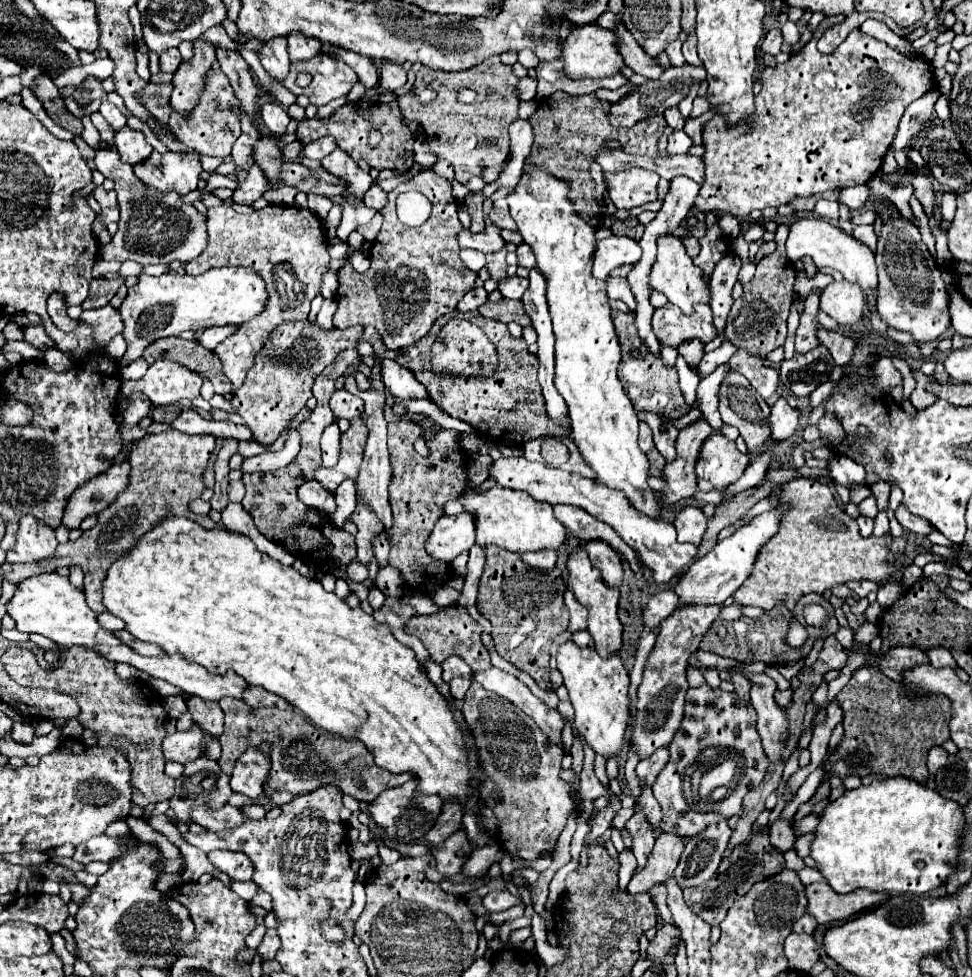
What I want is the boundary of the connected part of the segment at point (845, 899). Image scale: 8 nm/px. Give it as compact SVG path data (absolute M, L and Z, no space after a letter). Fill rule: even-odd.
M812 883L806 885L806 899L808 907L806 911L820 923L832 923L832 921L842 921L850 919L852 915L866 911L874 905L880 905L884 901L884 893L876 895L874 891L864 891L856 889L848 895L836 895L828 883Z

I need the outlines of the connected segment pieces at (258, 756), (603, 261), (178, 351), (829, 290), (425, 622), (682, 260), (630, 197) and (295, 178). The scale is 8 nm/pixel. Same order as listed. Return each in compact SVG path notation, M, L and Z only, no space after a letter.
M250 747L238 761L230 775L230 787L250 799L262 795L262 783L270 771L270 761L256 749Z
M610 235L596 241L592 275L596 275L596 279L606 279L612 269L636 261L640 261L640 243L630 237Z
M180 337L160 339L160 341L150 343L144 349L142 359L148 365L156 363L158 359L176 361L176 363L188 367L190 371L196 371L196 373L204 375L206 379L210 379L218 395L232 391L228 377L224 377L220 371L220 359L216 359L216 355L212 351L206 351L198 341L184 341Z
M832 281L820 293L820 309L842 327L854 327L862 319L864 305L864 291L850 281Z
M448 607L436 615L416 615L416 619L412 619L412 623L408 625L408 633L410 635L416 635L424 647L428 649L430 657L436 661L436 663L442 663L446 657L450 655L458 655L462 657L468 667L474 671L484 671L488 669L492 663L490 663L490 655L486 651L486 647L482 645L482 639L480 639L480 633L482 633L482 627L468 615L468 611L464 607Z
M660 235L656 239L656 243L658 243L658 255L656 255L656 261L654 261L652 271L650 271L648 287L652 291L658 291L658 293L666 295L668 301L678 305L686 315L692 315L692 311L694 311L692 307L696 303L708 303L708 299L710 299L710 291L708 291L708 285L702 279L702 271L686 255L686 251L682 247L682 241L678 237Z
M636 167L618 173L604 173L604 181L608 183L606 191L616 209L632 209L656 201L658 179L658 173Z
M284 163L280 171L282 185L294 187L302 193L316 193L324 197L340 195L340 179L334 175L328 175L328 171L320 169L308 169L302 163Z

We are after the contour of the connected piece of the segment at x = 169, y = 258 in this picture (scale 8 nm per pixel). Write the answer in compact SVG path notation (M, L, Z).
M98 149L94 157L96 169L114 181L114 191L118 193L118 207L120 207L120 221L118 231L108 245L102 247L102 259L106 261L126 261L132 259L140 265L150 263L188 263L198 257L208 245L206 233L206 217L196 211L192 203L184 203L182 197L174 191L160 193L146 183L136 179L132 167L122 163L118 153L112 149Z

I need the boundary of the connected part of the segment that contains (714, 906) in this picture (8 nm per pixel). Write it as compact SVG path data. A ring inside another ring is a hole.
M764 827L758 835L752 837L750 843L738 845L728 859L722 859L718 871L714 873L714 877L710 881L702 883L700 887L696 887L692 891L686 889L684 899L686 899L688 907L692 907L692 911L696 911L696 915L700 915L706 923L720 925L724 921L728 909L732 907L734 899L746 895L754 883L764 881L766 877L772 877L772 875L780 873L782 869L784 869L784 855L780 851L772 849L772 845L768 843L768 829ZM698 897L700 897L700 901L698 901Z

